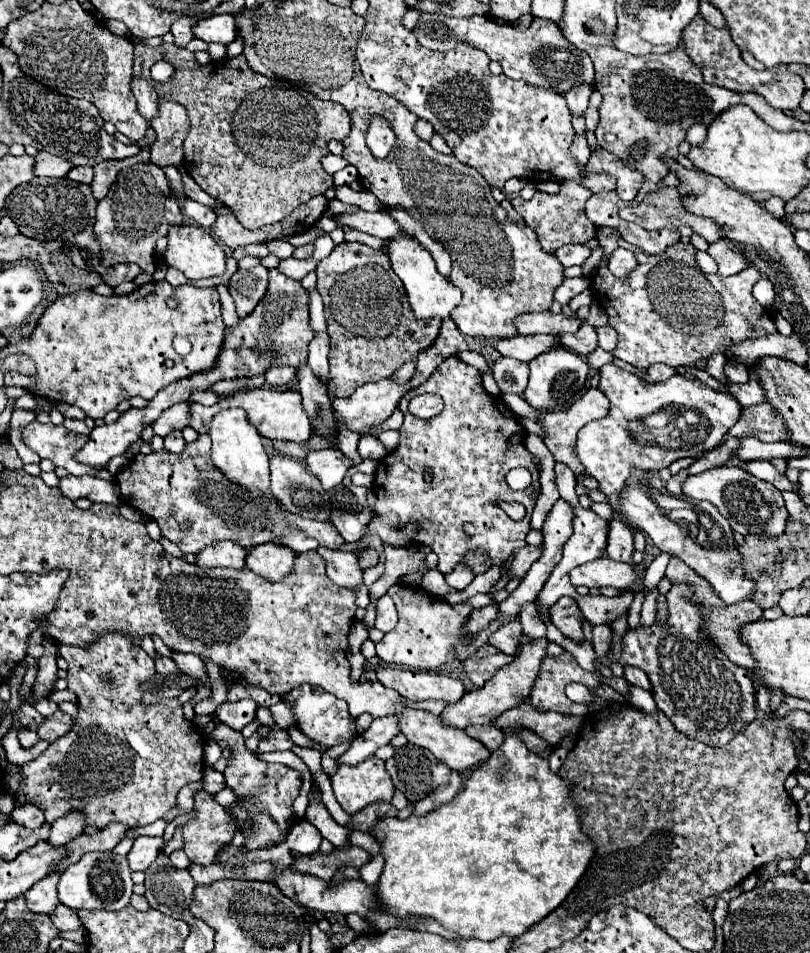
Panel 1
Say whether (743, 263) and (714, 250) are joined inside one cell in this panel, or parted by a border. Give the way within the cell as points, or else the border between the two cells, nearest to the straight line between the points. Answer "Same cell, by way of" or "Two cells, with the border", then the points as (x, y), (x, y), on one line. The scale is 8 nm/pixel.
Same cell, by way of (729, 256)

